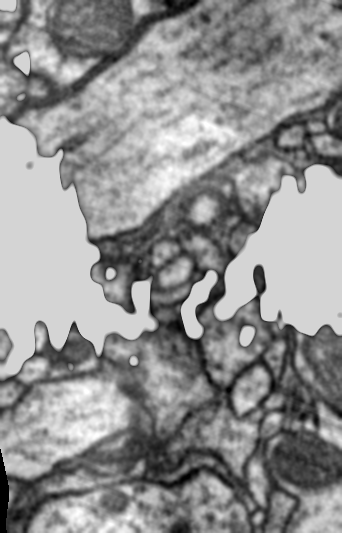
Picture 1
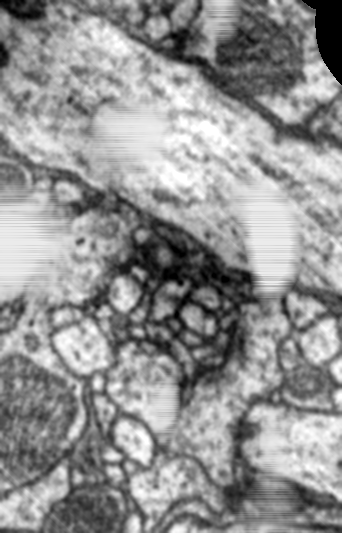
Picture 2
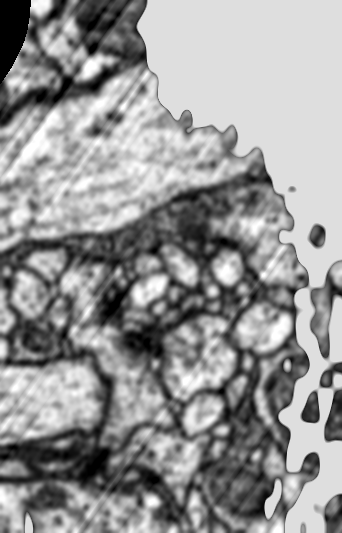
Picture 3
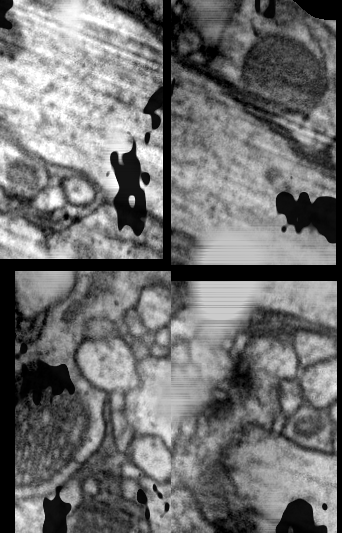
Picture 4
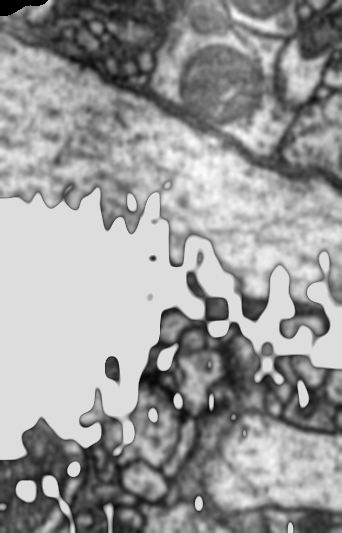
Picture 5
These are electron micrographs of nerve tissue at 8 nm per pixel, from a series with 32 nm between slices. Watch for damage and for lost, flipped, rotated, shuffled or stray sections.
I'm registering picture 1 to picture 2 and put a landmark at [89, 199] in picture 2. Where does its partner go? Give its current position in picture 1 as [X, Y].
[272, 146]

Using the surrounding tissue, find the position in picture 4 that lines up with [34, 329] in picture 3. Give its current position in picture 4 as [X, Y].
[312, 415]

